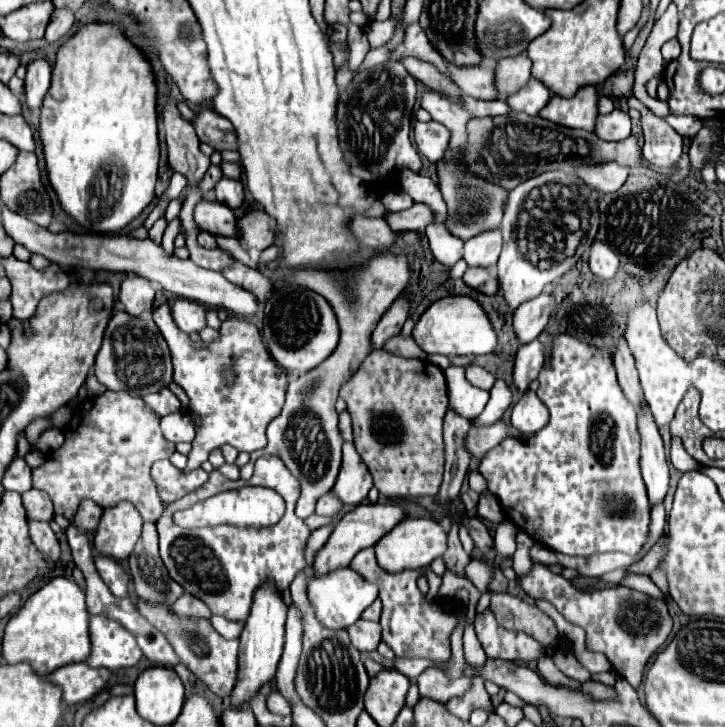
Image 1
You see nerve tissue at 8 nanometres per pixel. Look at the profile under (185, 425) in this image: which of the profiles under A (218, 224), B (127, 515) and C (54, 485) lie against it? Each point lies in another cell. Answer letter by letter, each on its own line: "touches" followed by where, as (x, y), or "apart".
A: apart
B: apart
C: touches (163, 434)

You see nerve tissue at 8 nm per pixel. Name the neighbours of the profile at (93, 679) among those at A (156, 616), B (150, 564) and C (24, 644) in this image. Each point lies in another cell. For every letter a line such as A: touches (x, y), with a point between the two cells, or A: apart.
A: apart
B: apart
C: touches (64, 665)

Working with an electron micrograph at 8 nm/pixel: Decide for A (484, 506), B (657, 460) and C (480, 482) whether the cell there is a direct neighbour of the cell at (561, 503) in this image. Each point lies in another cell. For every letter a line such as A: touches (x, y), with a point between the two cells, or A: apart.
A: touches (501, 505)
B: touches (639, 463)
C: touches (484, 477)

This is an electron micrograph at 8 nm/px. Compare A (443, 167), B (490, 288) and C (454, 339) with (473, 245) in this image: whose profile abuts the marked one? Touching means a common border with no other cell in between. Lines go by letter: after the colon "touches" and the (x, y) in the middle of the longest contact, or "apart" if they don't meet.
A: touches (482, 231)
B: touches (481, 266)
C: apart

